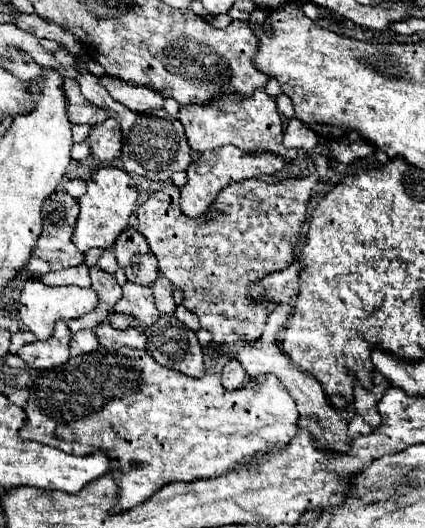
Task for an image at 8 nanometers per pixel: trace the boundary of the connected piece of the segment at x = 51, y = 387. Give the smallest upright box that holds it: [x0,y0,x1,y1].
[19,350,297,512]

